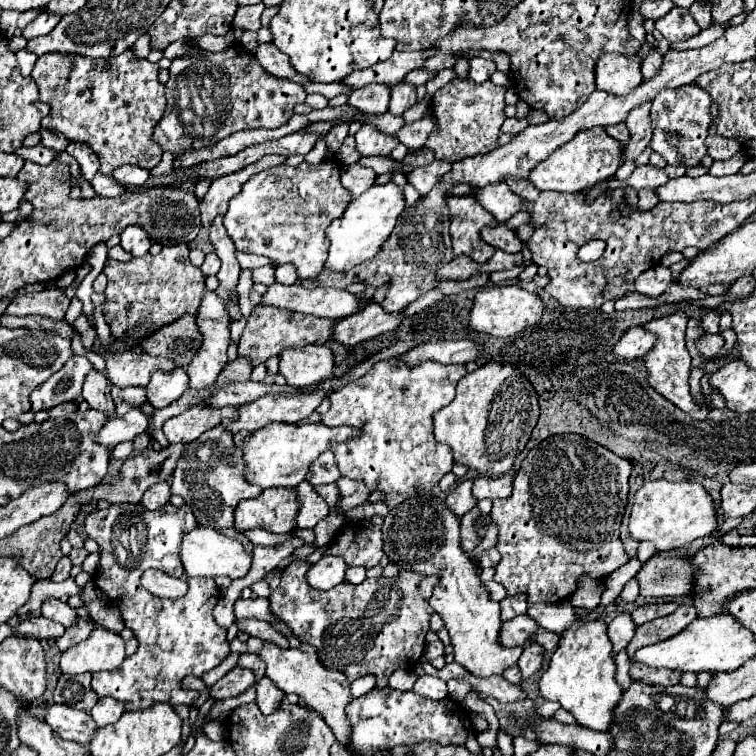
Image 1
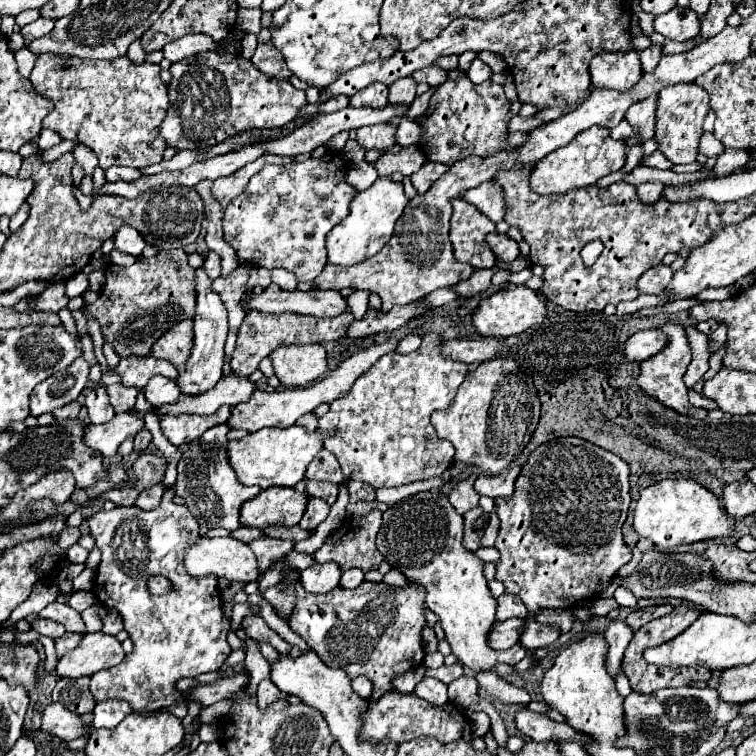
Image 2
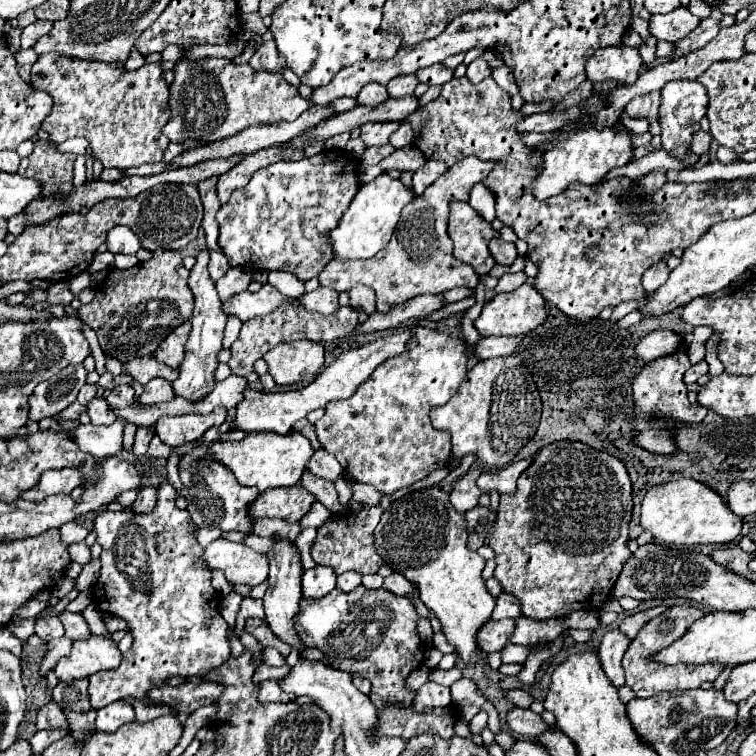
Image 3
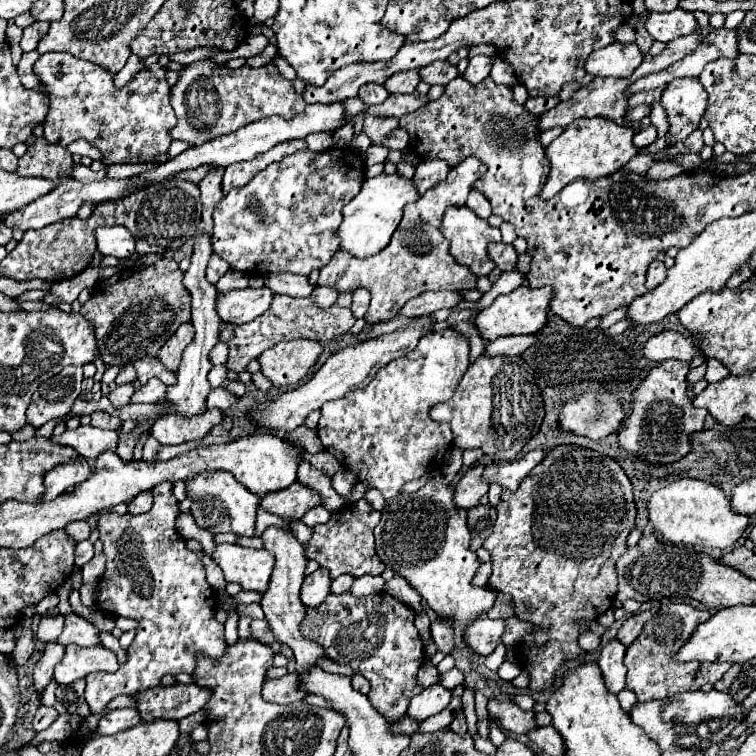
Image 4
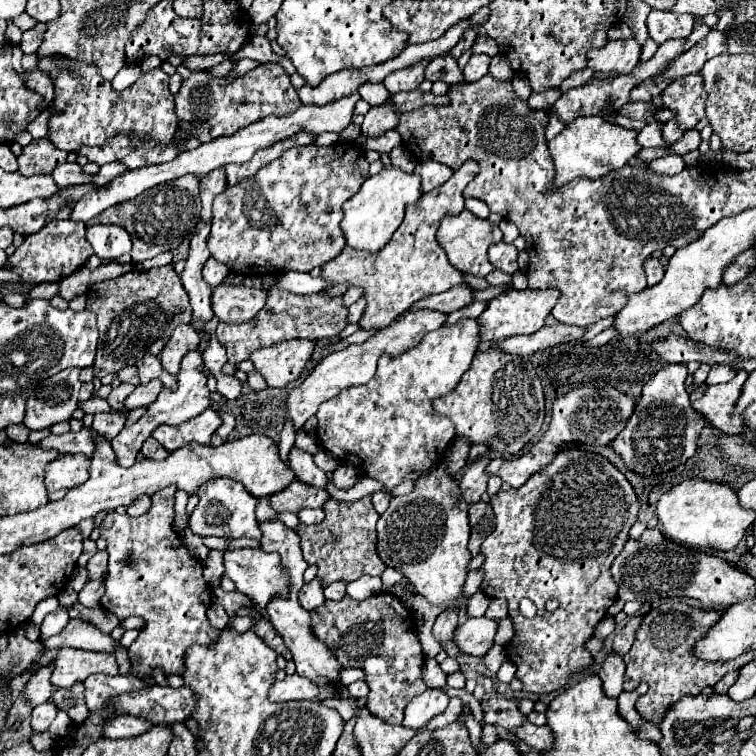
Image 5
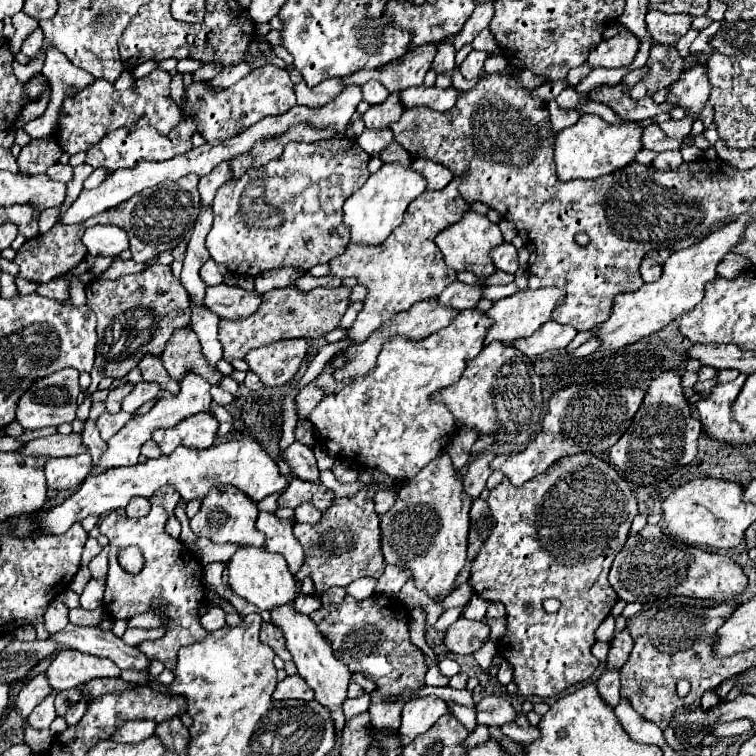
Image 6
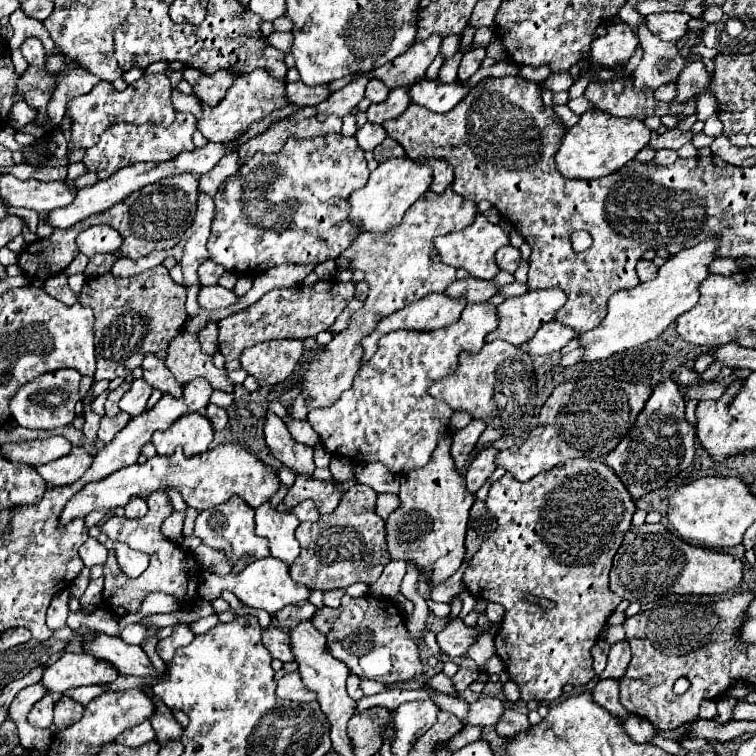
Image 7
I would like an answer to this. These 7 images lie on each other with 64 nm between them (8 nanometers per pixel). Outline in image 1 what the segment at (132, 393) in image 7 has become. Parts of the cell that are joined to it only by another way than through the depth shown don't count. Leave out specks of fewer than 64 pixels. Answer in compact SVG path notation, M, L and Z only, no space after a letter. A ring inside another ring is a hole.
M174 368L170 372L154 372L150 384L146 386L148 402L154 408L164 408L170 402L178 400L182 392L188 388L188 374L182 368Z

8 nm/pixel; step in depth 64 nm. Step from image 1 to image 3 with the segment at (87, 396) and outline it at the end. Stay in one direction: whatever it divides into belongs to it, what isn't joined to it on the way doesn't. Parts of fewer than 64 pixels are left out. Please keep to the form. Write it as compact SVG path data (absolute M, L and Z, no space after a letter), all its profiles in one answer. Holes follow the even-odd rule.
M94 396L88 402L88 416L92 420L92 424L112 424L116 420L116 414L110 410L108 402L102 396Z

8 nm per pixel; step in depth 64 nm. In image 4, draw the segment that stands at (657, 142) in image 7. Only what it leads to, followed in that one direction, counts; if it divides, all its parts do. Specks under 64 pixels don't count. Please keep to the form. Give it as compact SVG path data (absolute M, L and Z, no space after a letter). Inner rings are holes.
M650 125L647 129L638 131L634 137L634 144L638 148L646 147L656 141L658 136L657 129Z

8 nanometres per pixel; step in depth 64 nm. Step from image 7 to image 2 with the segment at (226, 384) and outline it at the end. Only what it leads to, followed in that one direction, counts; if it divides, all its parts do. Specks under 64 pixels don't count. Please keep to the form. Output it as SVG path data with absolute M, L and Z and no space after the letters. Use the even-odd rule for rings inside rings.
M184 318L182 322L178 322L176 326L172 326L168 332L164 332L158 342L152 346L150 354L154 358L162 358L172 362L174 366L182 368L186 364L186 360L190 358L194 346L194 328L192 328L192 320Z

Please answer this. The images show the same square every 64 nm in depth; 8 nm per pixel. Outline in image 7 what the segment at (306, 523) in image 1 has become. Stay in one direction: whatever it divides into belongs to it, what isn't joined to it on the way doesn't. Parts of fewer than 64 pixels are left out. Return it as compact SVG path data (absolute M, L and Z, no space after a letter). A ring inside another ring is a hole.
M304 500L302 504L298 504L296 508L292 508L292 514L300 520L300 522L314 522L314 520L318 520L320 518L320 514L318 514L318 510L316 510L316 506L314 506L314 502L312 500Z

